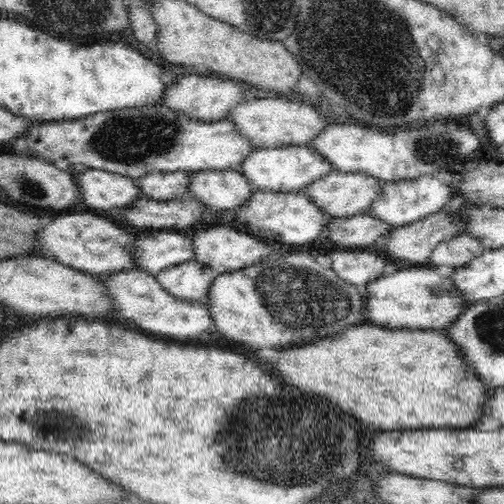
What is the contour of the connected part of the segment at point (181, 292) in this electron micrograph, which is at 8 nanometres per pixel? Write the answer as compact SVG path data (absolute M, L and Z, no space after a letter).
M196 260L175 264L156 275L160 287L171 296L187 301L206 301L208 290L217 273Z

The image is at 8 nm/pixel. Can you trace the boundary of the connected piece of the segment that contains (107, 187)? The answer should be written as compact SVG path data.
M90 169L72 174L80 199L97 214L108 213L110 209L132 204L140 197L140 187L133 178L117 173Z

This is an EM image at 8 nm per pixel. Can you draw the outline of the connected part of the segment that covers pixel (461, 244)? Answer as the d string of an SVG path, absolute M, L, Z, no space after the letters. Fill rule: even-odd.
M460 234L451 240L444 240L438 244L432 250L428 264L430 266L462 267L484 252L485 250L478 240L467 234Z

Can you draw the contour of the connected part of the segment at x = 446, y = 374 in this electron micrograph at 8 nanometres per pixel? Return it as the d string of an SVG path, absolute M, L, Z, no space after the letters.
M348 326L344 332L338 331L338 334L314 340L310 344L302 344L302 346L290 346L280 350L278 360L274 362L274 372L280 380L284 380L284 384L296 386L298 390L304 392L312 392L318 394L322 398L326 398L332 404L338 404L342 410L350 410L354 414L356 420L362 420L364 424L374 424L382 430L400 430L400 428L408 428L408 430L420 430L420 428L464 428L464 426L472 426L478 418L482 418L482 402L488 400L486 396L486 388L484 383L480 382L478 375L465 364L465 361L456 352L456 346L452 341L444 335L444 331L439 330L422 330L422 329L390 329L378 326Z

